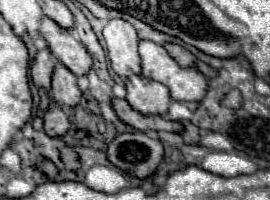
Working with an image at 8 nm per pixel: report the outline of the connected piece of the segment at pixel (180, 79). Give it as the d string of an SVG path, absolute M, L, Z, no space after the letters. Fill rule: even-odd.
M142 40L138 52L142 58L142 76L166 84L174 100L200 102L206 96L210 80L194 66L180 66L164 46Z

